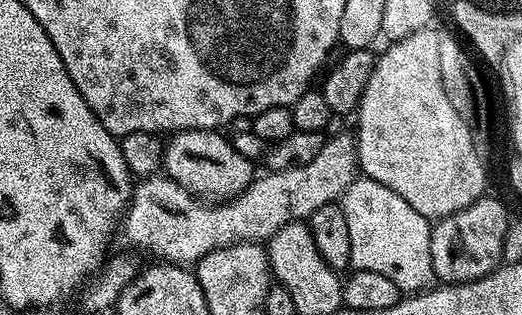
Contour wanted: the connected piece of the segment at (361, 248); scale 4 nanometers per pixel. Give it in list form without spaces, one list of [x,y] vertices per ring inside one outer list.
[[[362,175],[356,176],[354,183],[343,192],[341,204],[345,211],[345,223],[349,226],[349,243],[353,246],[352,270],[374,271],[376,275],[385,275],[385,279],[397,283],[400,291],[407,295],[426,290],[432,284],[435,272],[431,258],[432,222],[428,217],[413,211],[413,207],[409,207],[409,203],[405,203],[397,191],[389,191],[389,187]]]

